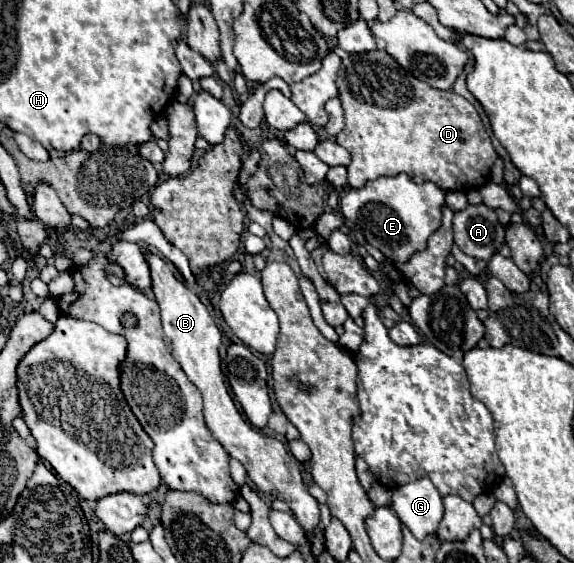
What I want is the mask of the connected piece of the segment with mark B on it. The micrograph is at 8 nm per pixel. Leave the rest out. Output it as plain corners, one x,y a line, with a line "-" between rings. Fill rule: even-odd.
151,251
145,253
147,263
151,269
151,281
153,281
153,293
155,301
159,303
161,309
161,319
163,319
163,329
165,335
171,339
173,345
173,355
181,363
183,371
187,377
195,383
195,387
203,395
203,415
209,431
219,439
219,443
225,447
225,451
239,459
243,467
247,469
249,479
257,485
259,491
271,493
277,499
285,499
293,515
297,517
299,525
307,533
309,541
315,541
315,529
319,525
319,503
313,499
309,489
303,483
297,459
293,459
291,453
283,447
281,441
275,437
267,437
259,433
259,429
251,427
237,411
227,387
225,387
225,377
221,371
221,357
219,357
219,347
221,347
221,333
209,315
207,307
199,301
199,297
189,291
181,281
175,279
173,275
173,263
165,261
159,255
153,255

